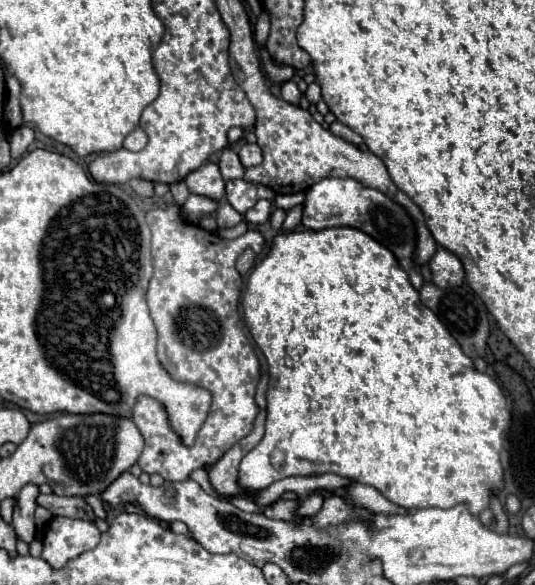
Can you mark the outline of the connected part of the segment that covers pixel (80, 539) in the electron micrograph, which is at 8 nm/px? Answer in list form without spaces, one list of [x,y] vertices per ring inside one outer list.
[[[54,517],[44,531],[44,551],[42,559],[54,569],[62,569],[70,559],[76,559],[84,551],[98,545],[100,531],[94,523]]]

